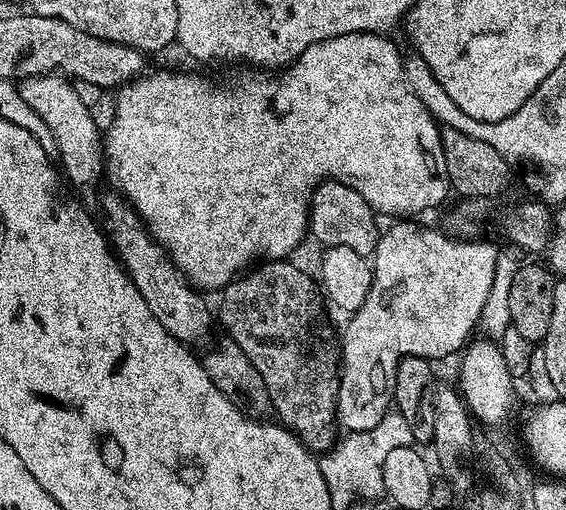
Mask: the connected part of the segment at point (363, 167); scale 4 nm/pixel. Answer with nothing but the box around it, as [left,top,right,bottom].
[103,33,450,291]

